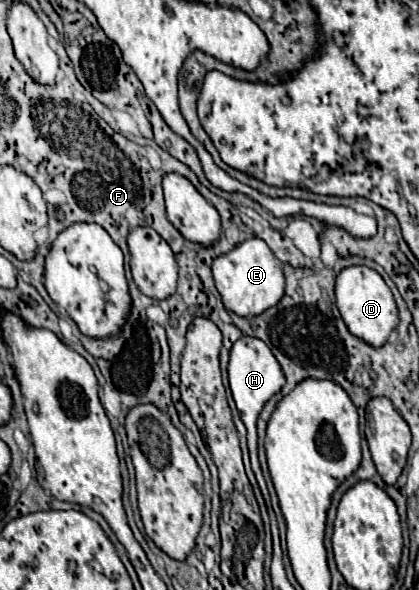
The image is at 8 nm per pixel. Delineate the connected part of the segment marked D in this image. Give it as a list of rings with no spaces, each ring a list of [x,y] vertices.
[[[352,265],[344,271],[340,271],[340,275],[336,279],[336,307],[340,311],[342,321],[346,323],[348,331],[372,347],[386,345],[388,335],[396,329],[396,325],[400,321],[398,307],[394,303],[390,287],[384,283],[384,279],[376,271],[372,271],[368,267]]]

